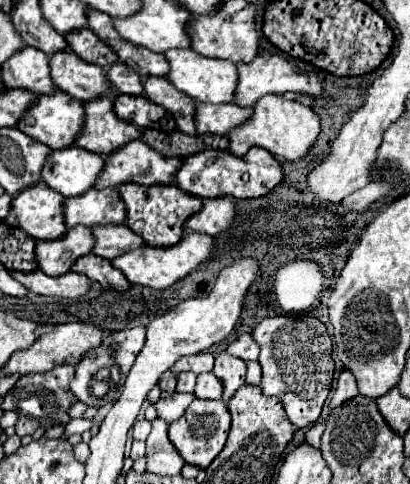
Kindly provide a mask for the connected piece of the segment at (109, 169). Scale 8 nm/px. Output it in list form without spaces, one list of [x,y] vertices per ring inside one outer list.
[[[134,139],[126,145],[122,145],[120,149],[108,153],[104,157],[104,169],[98,175],[94,187],[96,189],[104,189],[104,187],[114,187],[120,183],[140,183],[140,185],[154,185],[154,183],[174,183],[174,173],[180,167],[180,159],[178,157],[164,157],[160,153],[156,153],[154,149],[148,149],[148,145],[144,145],[144,141]]]

